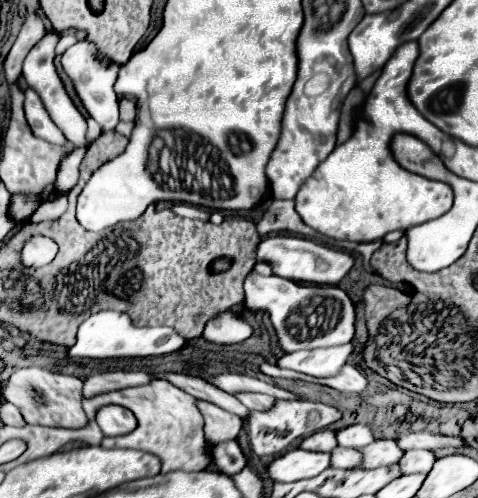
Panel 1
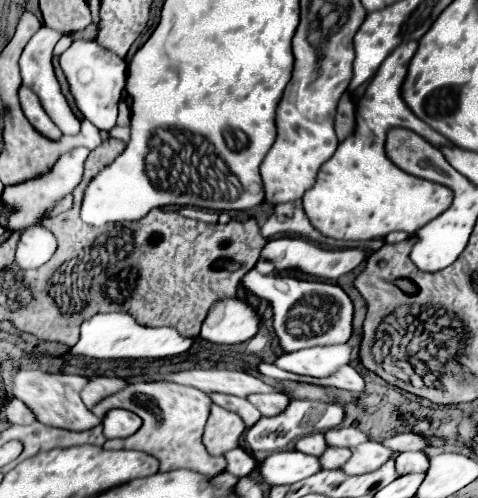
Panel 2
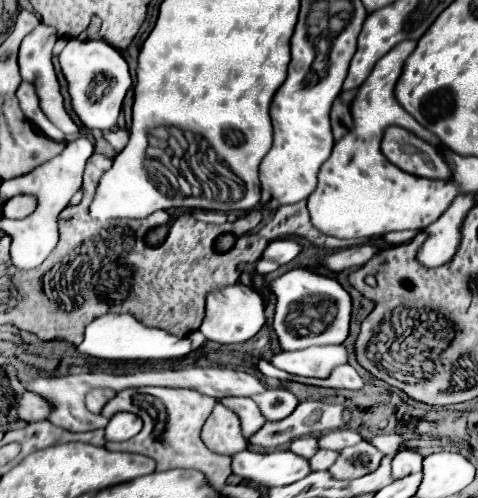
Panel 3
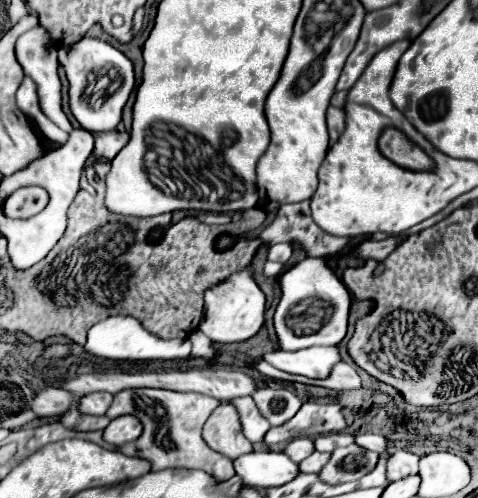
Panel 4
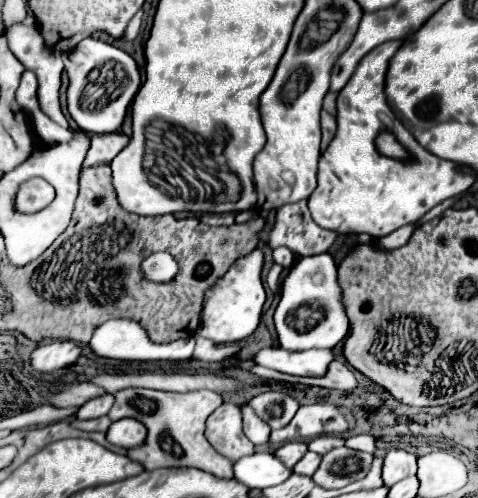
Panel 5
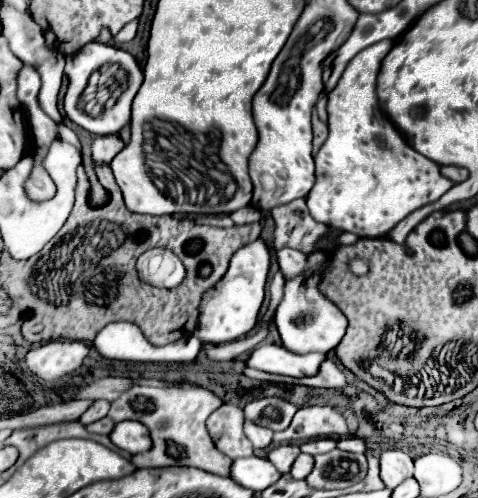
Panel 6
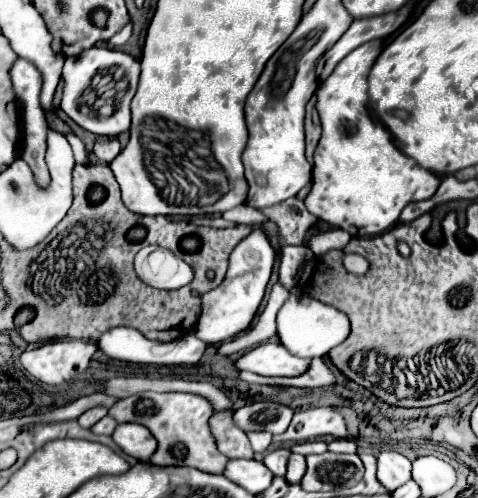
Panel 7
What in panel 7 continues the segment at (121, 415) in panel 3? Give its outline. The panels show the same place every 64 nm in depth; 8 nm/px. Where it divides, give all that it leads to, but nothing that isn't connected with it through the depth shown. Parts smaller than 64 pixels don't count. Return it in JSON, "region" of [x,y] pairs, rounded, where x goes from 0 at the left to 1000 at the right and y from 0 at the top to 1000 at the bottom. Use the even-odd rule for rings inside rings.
{"region":[[[280,847],[247,851],[234,880],[268,916],[280,916],[293,928],[310,924],[310,916],[326,904],[326,884],[314,876],[310,859]]]}

